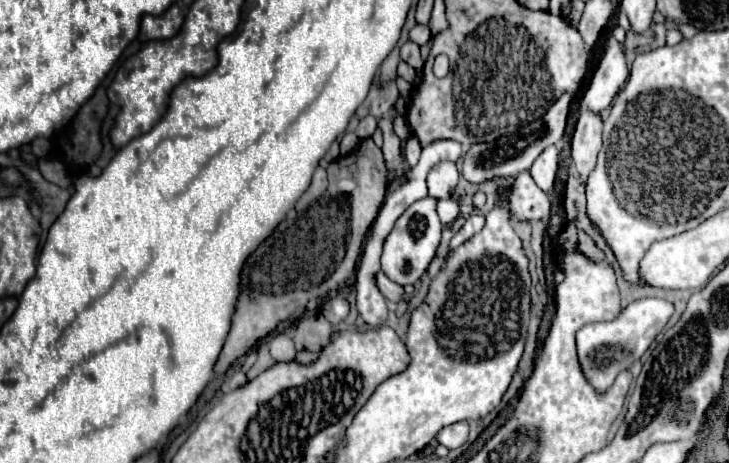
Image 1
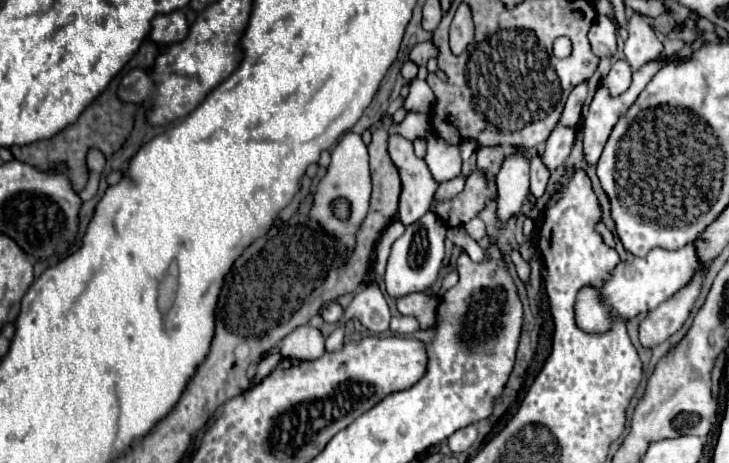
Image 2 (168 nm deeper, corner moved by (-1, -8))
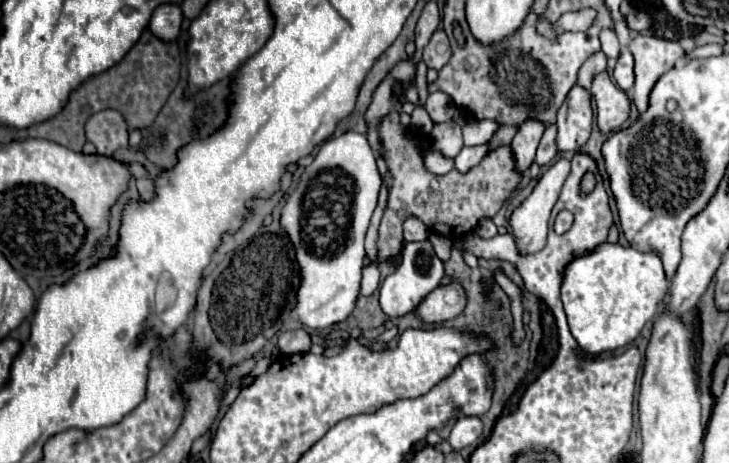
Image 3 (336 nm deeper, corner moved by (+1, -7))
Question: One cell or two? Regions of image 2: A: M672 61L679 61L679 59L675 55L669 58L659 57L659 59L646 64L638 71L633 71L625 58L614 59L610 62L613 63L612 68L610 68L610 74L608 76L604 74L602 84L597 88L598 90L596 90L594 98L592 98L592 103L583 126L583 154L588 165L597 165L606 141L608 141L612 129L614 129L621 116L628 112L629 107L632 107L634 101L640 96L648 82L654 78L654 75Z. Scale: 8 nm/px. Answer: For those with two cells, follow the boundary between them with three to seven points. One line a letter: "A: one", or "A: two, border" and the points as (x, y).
A: two, border (633, 71), (629, 85), (618, 95), (612, 95), (602, 84)

